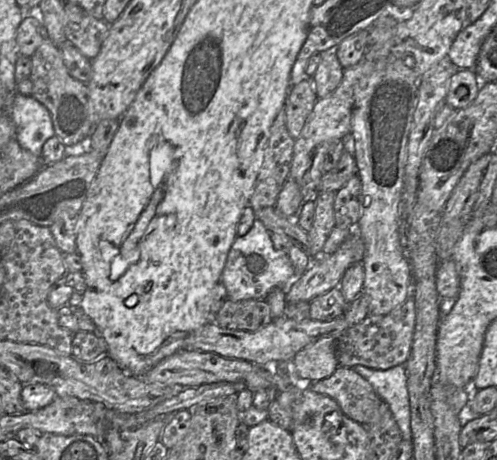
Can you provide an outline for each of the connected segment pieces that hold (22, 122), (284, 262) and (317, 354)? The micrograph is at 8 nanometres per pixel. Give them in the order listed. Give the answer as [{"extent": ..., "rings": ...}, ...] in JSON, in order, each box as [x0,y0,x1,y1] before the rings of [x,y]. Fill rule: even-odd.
[{"extent":[10,94,55,157],"rings":[[[16,94],[10,110],[15,139],[26,151],[41,157],[44,143],[55,136],[51,115],[32,95]]]},{"extent":[221,218,297,300],"rings":[[[255,218],[249,232],[235,238],[221,274],[221,283],[226,288],[228,300],[265,300],[273,289],[290,286],[297,276],[289,256],[276,250],[269,231]]]},{"extent":[293,337,339,382],"rings":[[[322,337],[293,358],[295,374],[302,382],[317,382],[331,376],[339,367],[336,337]]]}]

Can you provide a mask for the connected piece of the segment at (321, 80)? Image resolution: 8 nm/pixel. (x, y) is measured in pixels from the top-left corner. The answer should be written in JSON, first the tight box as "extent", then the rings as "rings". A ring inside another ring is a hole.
{"extent":[311,47,344,98],"rings":[[[333,47],[320,53],[322,59],[311,77],[318,98],[330,95],[342,80],[344,68],[337,58],[336,50],[337,47]]]}

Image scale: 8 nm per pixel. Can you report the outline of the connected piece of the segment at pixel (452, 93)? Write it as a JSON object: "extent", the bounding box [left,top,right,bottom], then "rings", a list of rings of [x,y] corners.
{"extent":[446,69,481,110],"rings":[[[457,69],[450,79],[446,101],[455,110],[469,106],[476,98],[481,82],[474,69]]]}

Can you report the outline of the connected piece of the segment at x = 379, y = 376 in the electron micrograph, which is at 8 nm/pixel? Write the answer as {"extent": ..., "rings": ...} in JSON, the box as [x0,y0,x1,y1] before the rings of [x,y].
{"extent":[352,365,412,441],"rings":[[[355,365],[352,368],[373,387],[376,394],[389,406],[403,439],[412,441],[411,410],[405,367],[397,365],[387,370],[375,370]]]}

